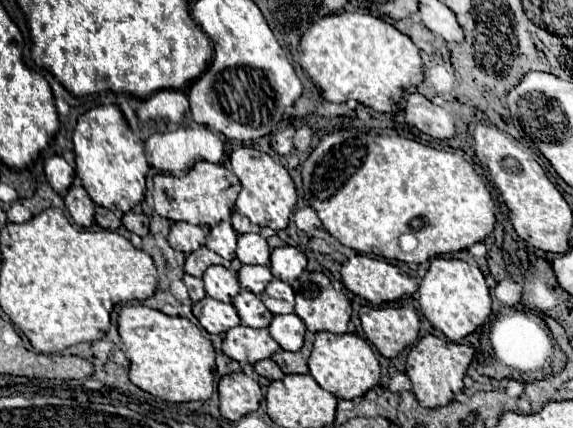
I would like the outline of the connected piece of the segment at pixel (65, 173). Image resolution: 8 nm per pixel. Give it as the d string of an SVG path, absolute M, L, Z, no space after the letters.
M50 156L44 164L44 174L48 184L60 194L64 196L66 190L70 188L72 180L74 180L74 168L62 158L62 156Z

